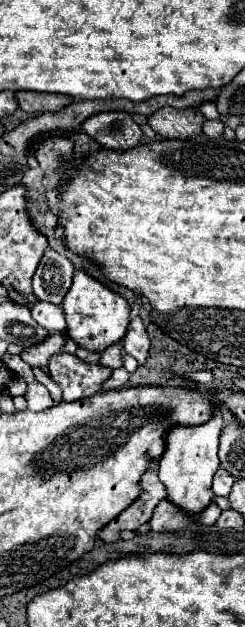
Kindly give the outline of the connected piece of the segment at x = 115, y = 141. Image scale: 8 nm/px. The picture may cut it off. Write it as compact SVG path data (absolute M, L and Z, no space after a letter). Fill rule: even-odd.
M97 113L91 115L81 129L85 133L89 133L89 137L93 137L103 149L111 149L111 151L125 151L135 147L141 137L143 131L141 127L133 121L133 117L129 113ZM125 127L133 131L133 135L127 139L125 137Z

